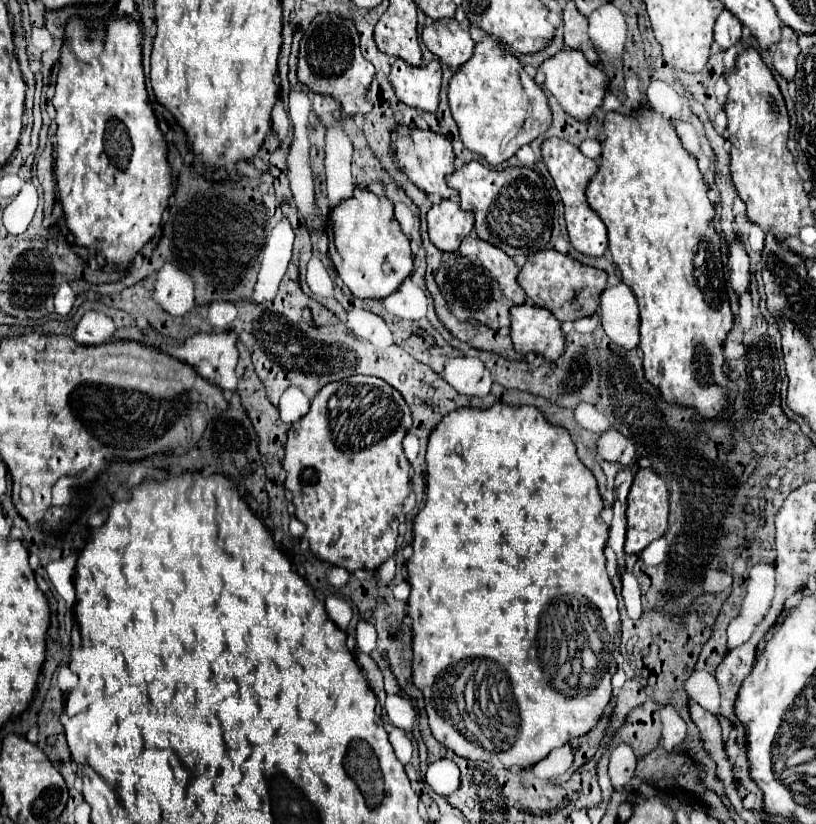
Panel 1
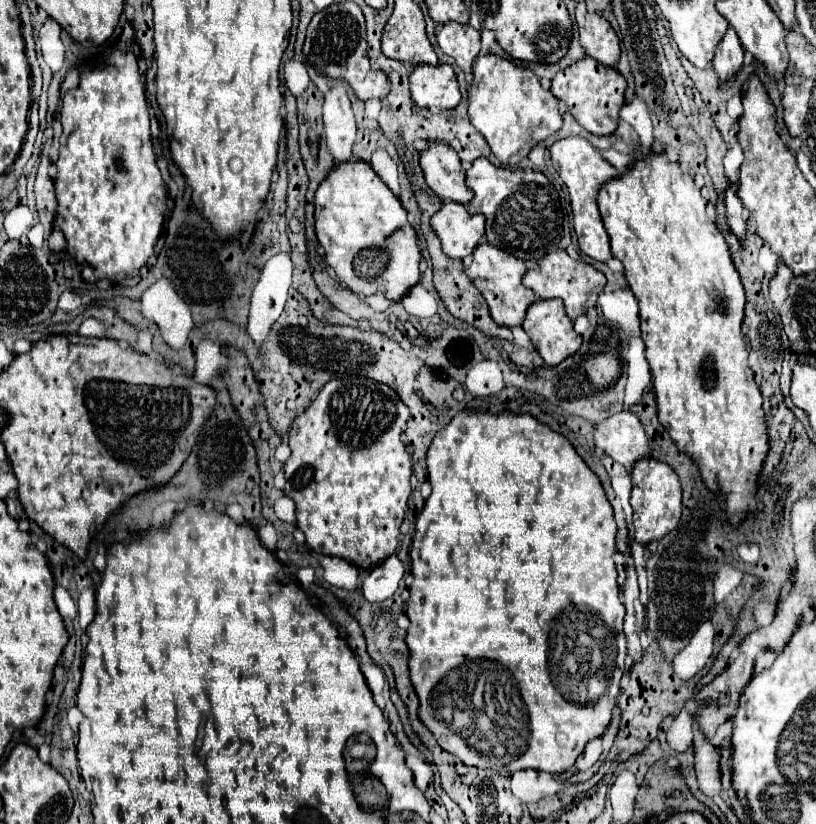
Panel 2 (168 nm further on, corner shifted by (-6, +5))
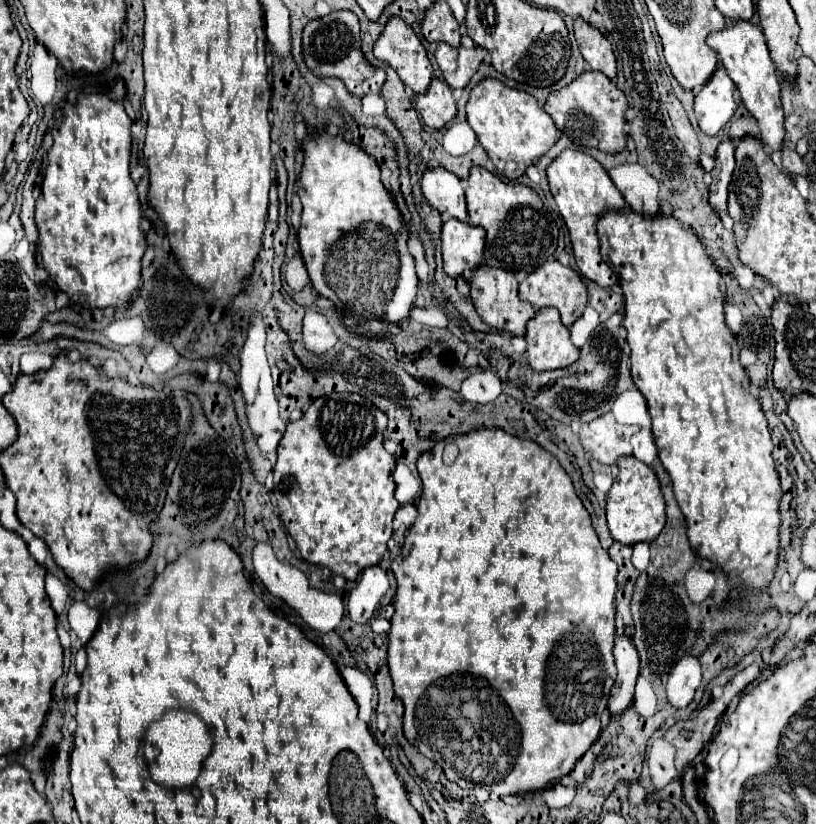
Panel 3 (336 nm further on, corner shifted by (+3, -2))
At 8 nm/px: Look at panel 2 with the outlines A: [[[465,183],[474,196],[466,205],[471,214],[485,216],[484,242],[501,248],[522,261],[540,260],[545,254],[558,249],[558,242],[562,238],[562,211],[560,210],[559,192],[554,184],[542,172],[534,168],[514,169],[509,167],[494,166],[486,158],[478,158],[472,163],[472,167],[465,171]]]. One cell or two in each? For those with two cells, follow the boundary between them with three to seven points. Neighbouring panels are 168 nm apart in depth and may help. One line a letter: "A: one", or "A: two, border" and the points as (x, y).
A: one

